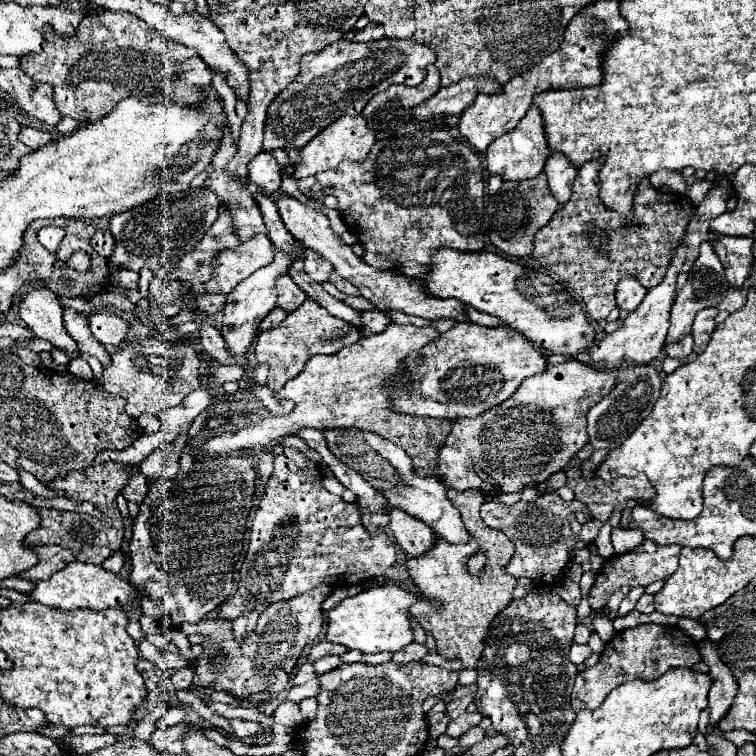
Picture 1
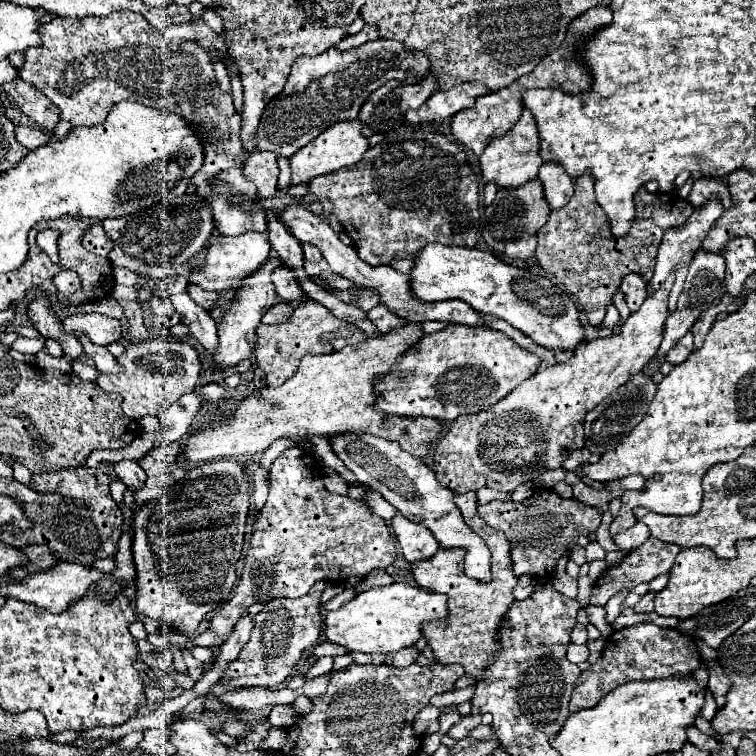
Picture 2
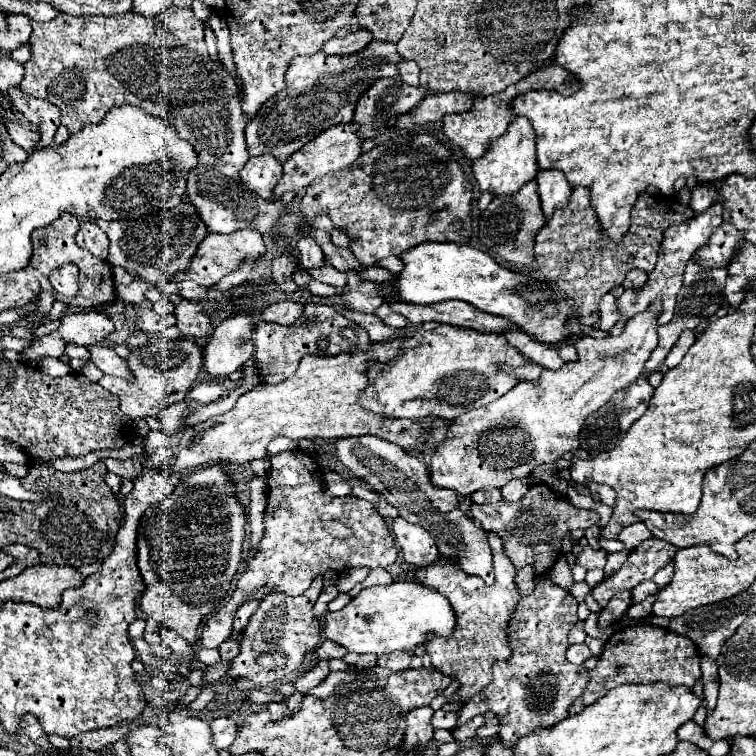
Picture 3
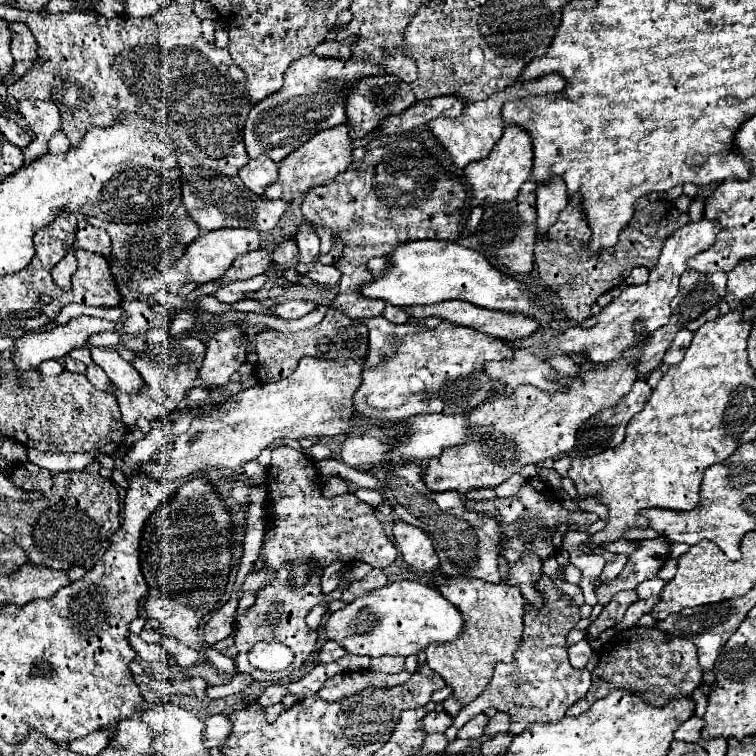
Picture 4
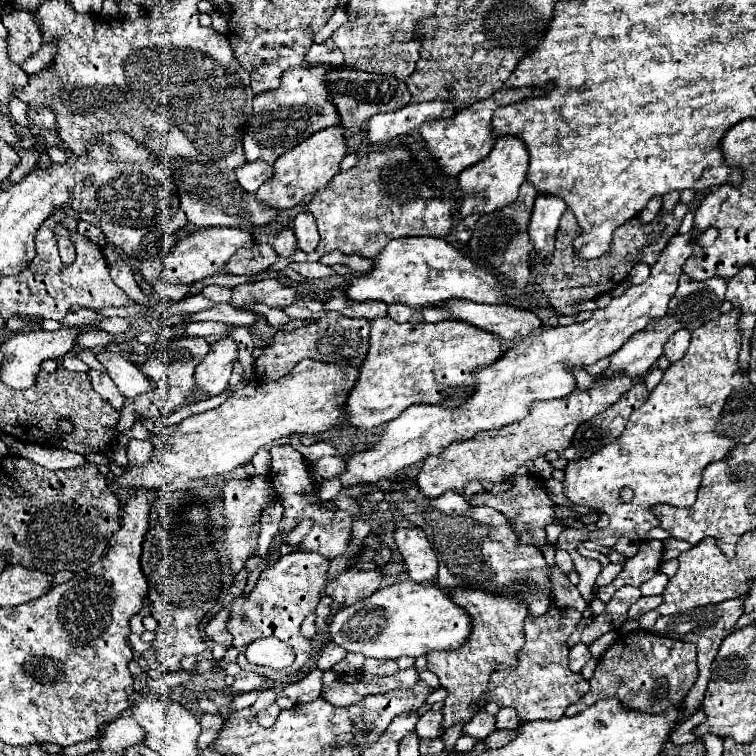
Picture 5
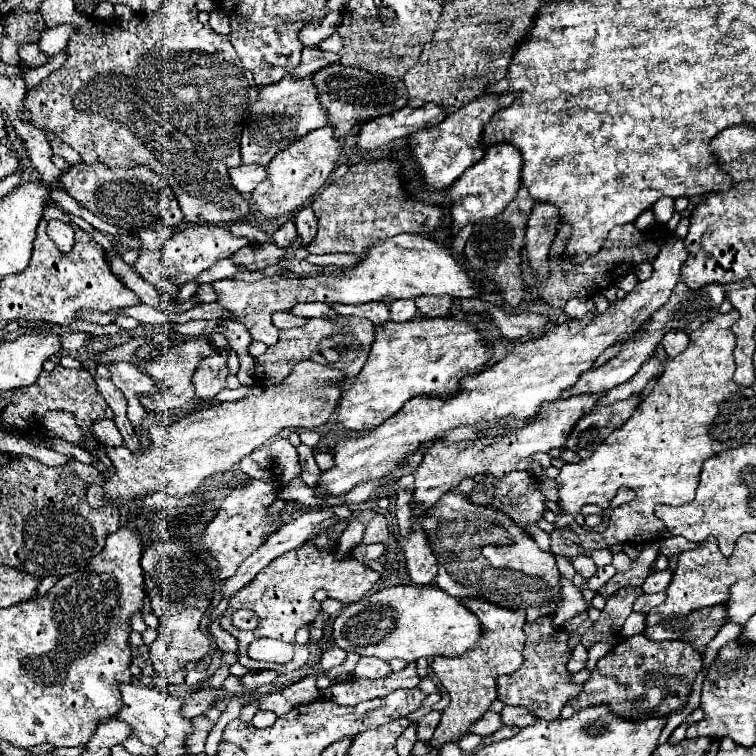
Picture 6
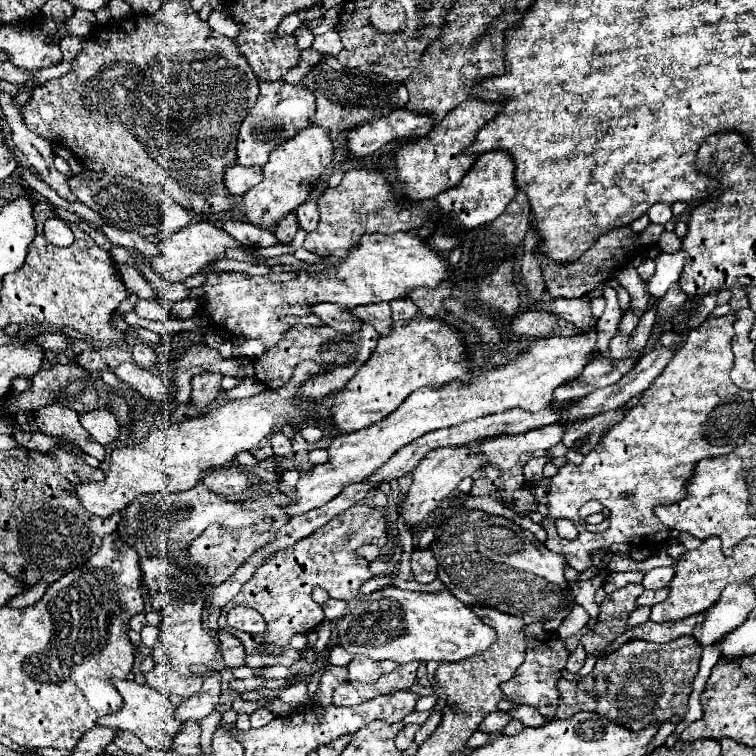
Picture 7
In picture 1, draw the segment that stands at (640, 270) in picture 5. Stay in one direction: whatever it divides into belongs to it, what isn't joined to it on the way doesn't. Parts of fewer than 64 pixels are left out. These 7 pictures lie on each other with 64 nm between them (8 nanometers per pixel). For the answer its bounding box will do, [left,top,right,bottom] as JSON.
[616,276,646,312]

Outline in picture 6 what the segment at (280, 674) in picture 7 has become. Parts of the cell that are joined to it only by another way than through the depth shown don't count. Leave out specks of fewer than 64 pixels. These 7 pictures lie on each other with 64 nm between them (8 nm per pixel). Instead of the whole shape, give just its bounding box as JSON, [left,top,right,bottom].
[240,670,279,689]

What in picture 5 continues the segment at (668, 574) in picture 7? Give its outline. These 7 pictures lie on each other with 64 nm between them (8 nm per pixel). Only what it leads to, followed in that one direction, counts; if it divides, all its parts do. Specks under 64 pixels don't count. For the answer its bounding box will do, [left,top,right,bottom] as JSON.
[640,572,668,596]

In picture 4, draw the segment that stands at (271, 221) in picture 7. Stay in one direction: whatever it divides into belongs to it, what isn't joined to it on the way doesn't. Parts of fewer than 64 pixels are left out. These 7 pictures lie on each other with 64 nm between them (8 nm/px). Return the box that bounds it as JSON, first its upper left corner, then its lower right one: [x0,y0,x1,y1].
[264,124,354,202]

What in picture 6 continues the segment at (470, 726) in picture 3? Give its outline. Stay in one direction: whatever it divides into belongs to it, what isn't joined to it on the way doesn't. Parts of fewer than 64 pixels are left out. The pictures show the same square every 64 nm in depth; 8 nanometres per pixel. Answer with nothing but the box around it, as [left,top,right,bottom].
[470,710,502,736]

